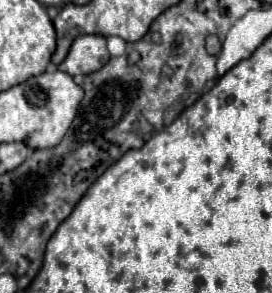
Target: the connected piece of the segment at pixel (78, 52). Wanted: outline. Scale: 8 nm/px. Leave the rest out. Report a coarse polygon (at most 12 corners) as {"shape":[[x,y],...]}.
{"shape":[[79,35],[59,69],[99,71],[109,61],[103,35]]}

